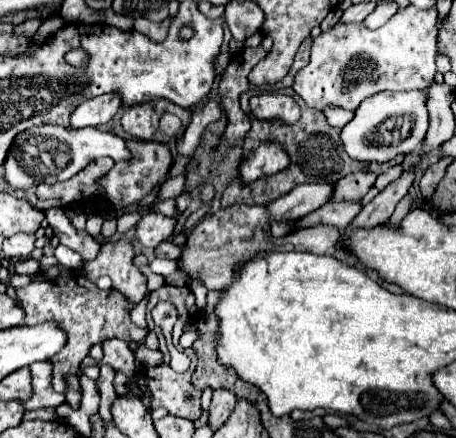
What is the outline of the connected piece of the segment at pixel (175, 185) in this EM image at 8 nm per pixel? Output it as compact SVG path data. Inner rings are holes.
M186 173L179 175L176 178L167 179L159 190L157 202L178 197L182 193L185 178Z

